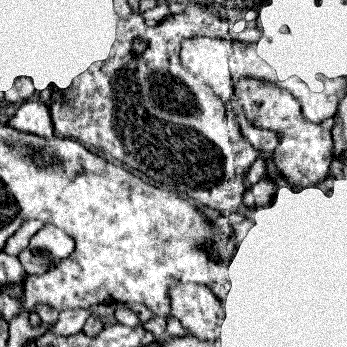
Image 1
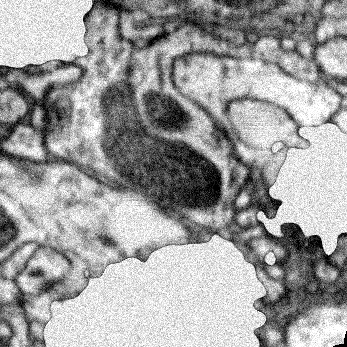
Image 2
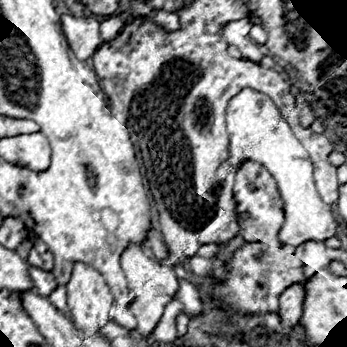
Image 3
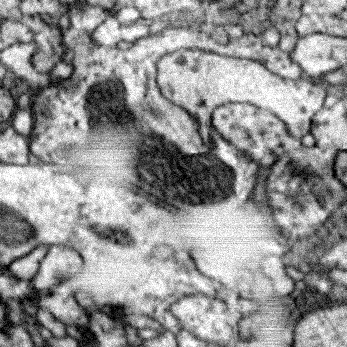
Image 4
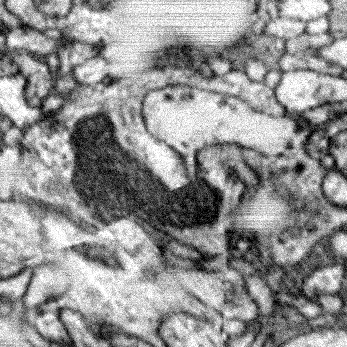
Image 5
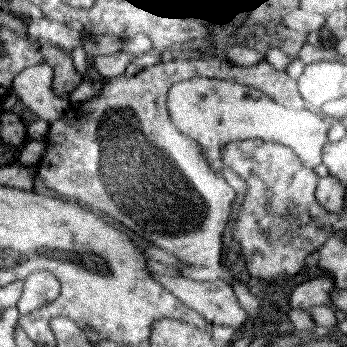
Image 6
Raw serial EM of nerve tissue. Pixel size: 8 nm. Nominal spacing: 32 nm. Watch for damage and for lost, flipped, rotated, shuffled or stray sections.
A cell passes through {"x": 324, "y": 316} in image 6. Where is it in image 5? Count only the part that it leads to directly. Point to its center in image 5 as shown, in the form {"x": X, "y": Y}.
{"x": 333, "y": 304}

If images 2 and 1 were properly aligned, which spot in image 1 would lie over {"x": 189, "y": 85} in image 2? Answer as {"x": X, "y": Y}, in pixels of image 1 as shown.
{"x": 196, "y": 66}

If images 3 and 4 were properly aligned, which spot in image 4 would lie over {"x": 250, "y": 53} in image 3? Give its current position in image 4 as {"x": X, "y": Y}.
{"x": 136, "y": 34}

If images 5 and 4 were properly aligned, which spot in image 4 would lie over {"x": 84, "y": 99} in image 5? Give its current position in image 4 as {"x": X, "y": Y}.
{"x": 97, "y": 63}

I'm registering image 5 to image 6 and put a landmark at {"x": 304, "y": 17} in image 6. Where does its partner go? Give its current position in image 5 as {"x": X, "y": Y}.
{"x": 279, "y": 24}

